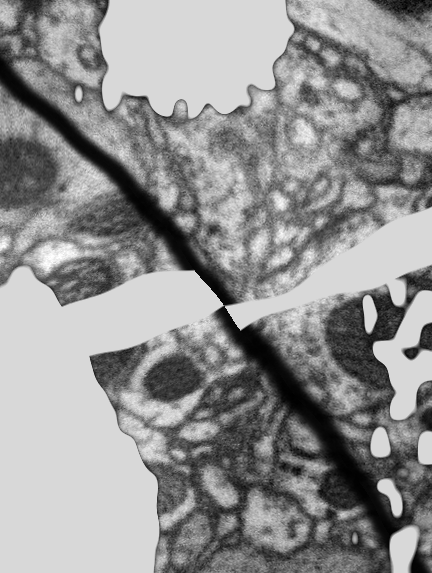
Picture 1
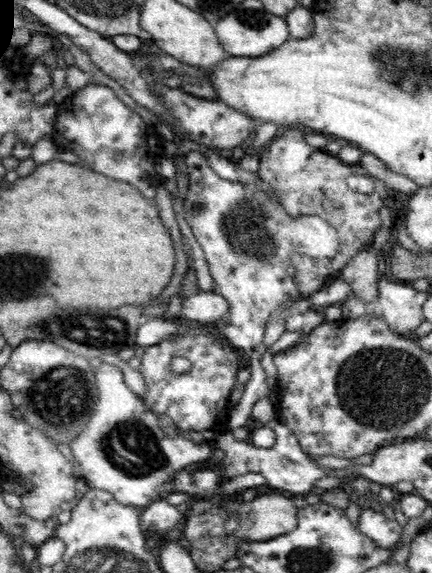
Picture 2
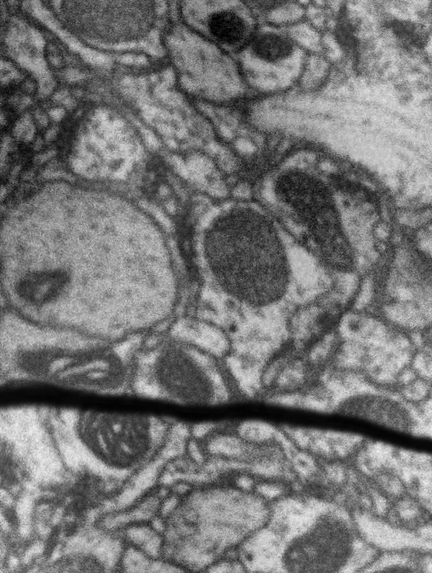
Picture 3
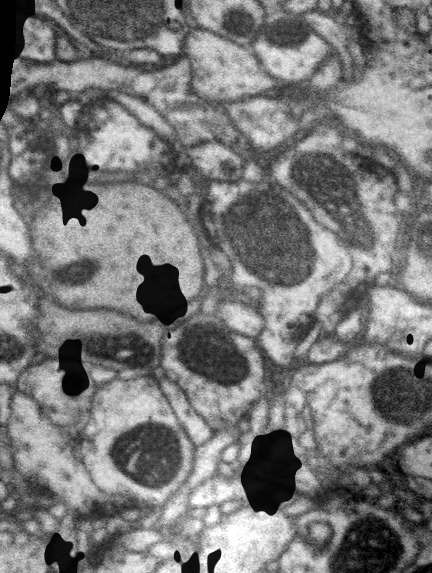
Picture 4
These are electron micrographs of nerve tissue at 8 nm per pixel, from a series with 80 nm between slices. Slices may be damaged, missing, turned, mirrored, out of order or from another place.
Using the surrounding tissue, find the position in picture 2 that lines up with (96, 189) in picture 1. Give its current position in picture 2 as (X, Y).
(80, 300)

